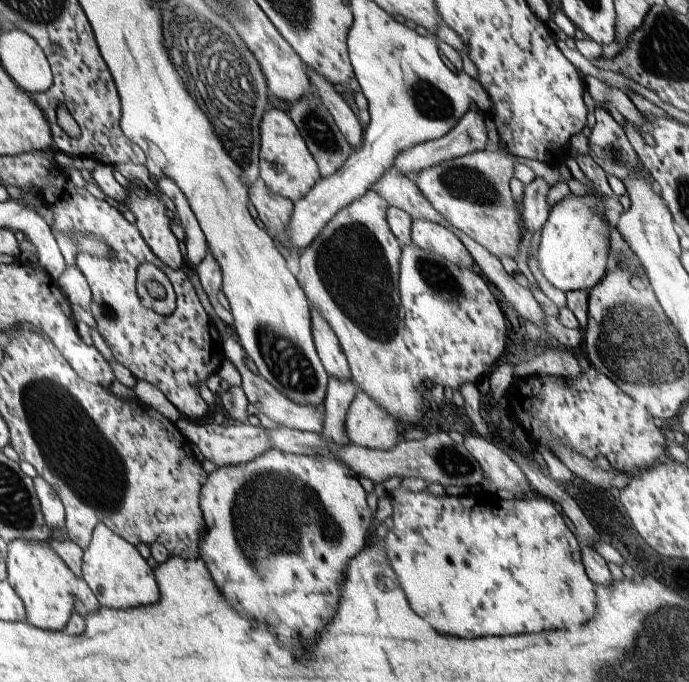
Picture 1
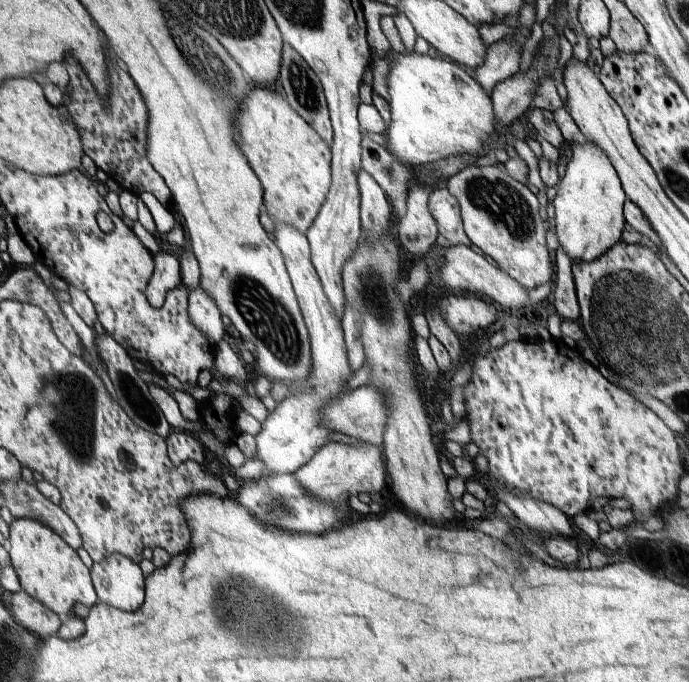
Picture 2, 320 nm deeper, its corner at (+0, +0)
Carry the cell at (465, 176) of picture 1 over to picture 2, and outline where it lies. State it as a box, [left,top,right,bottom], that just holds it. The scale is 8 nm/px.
[446,165,555,289]

